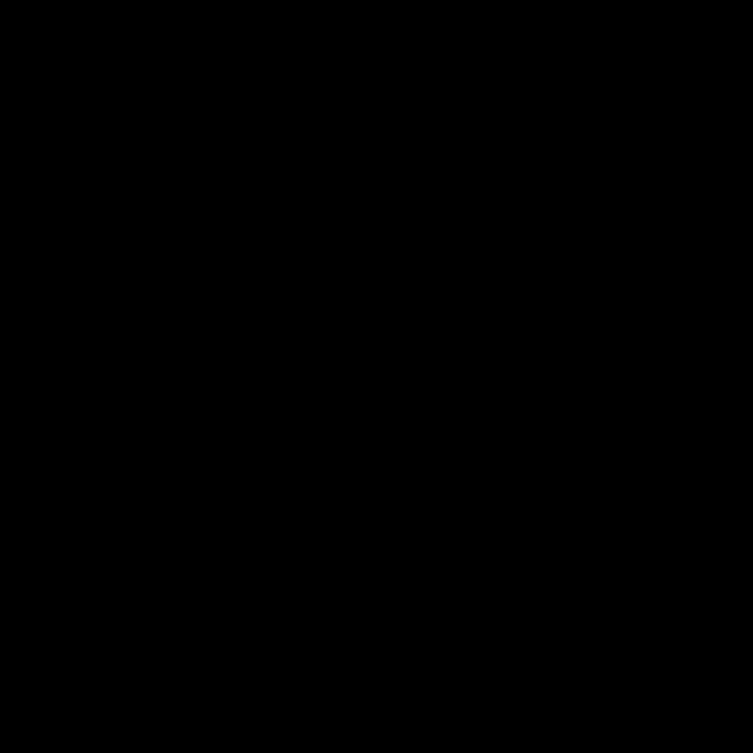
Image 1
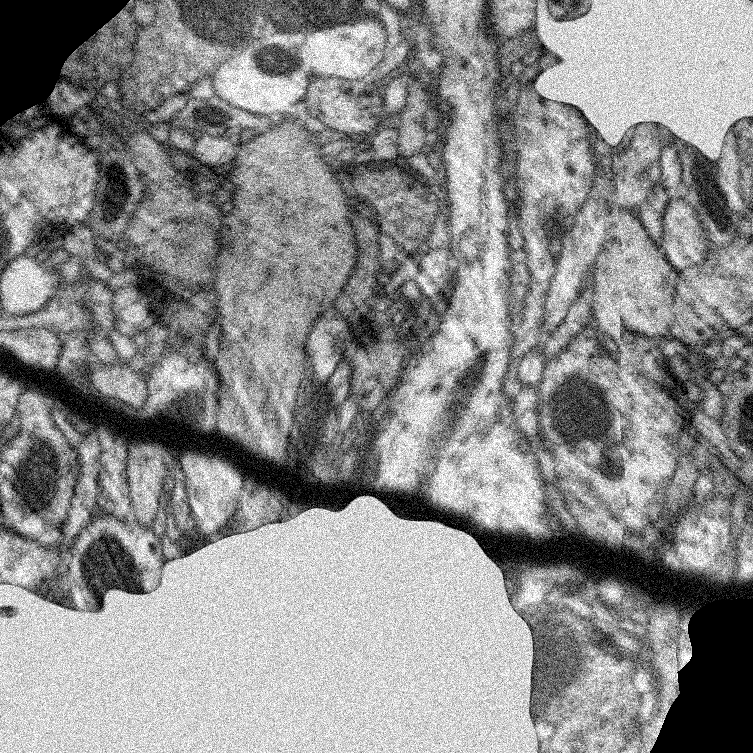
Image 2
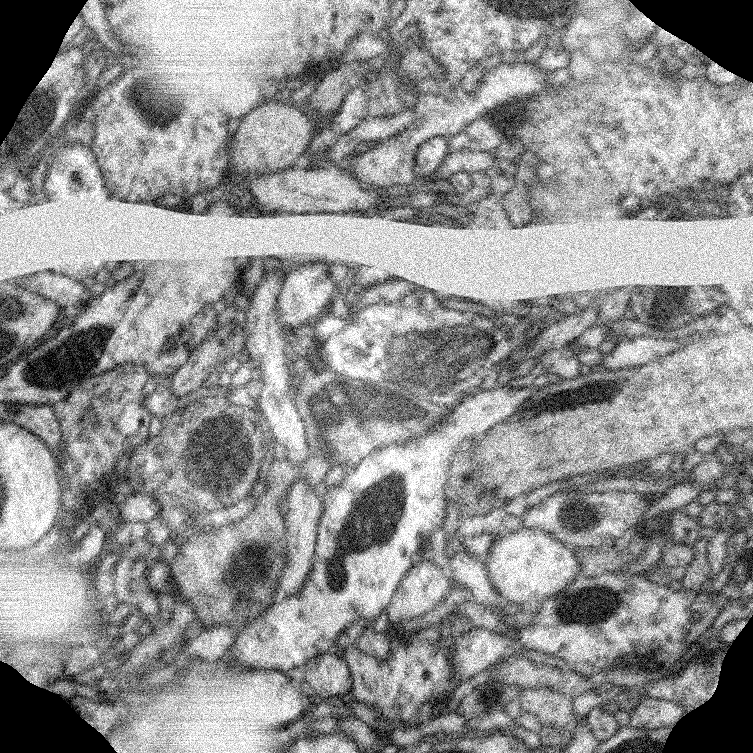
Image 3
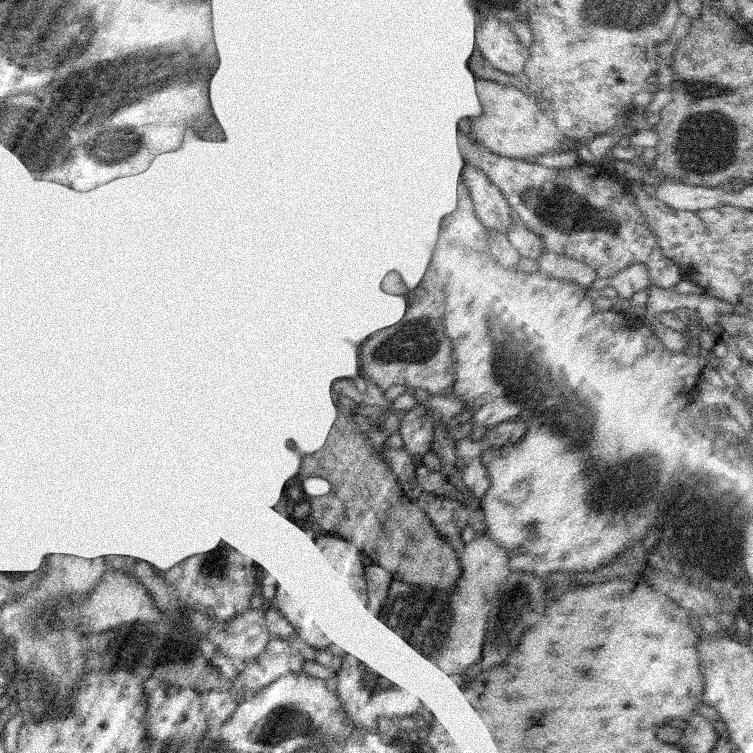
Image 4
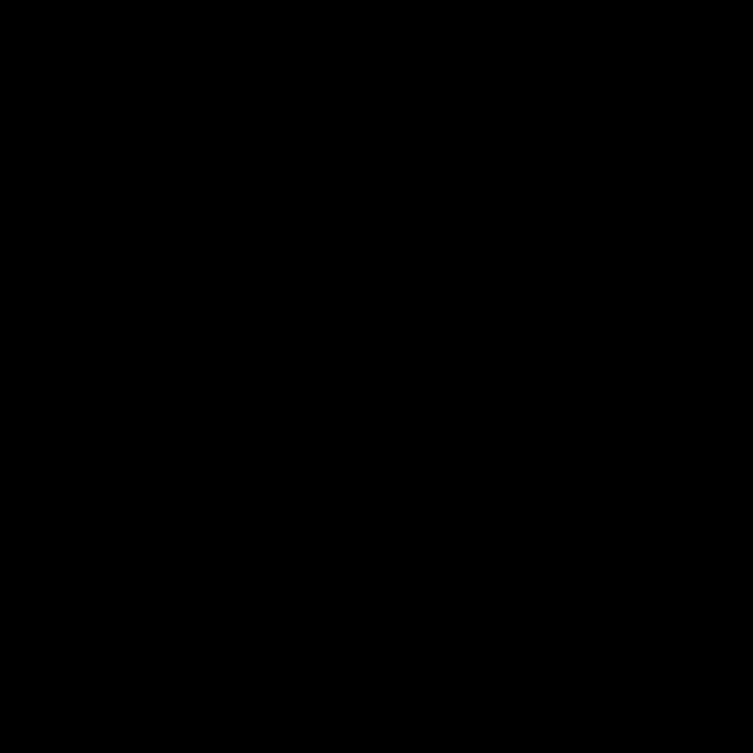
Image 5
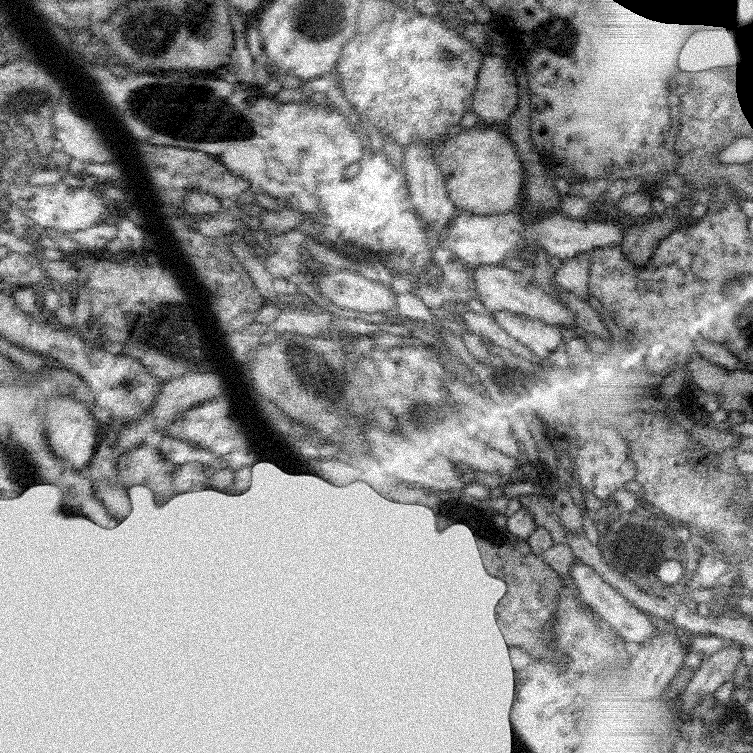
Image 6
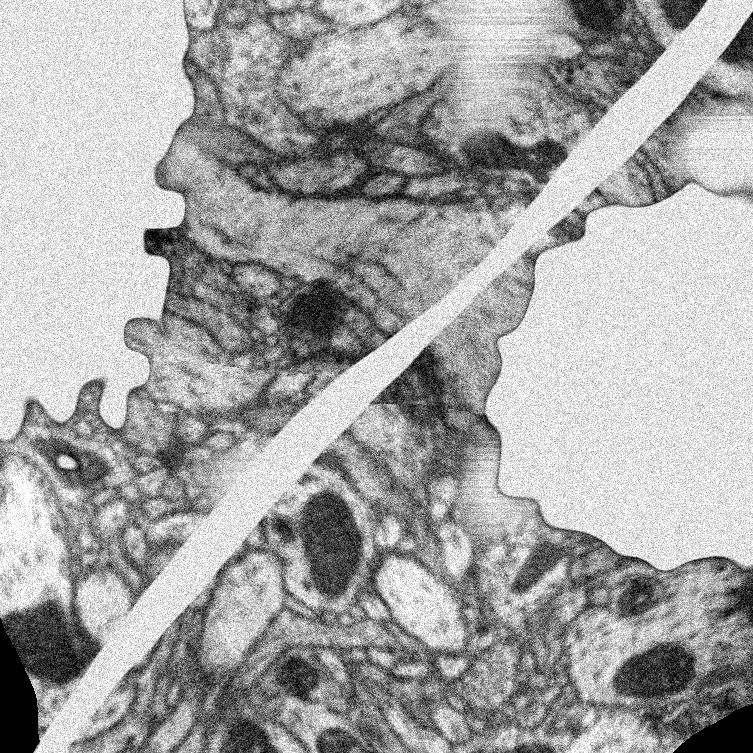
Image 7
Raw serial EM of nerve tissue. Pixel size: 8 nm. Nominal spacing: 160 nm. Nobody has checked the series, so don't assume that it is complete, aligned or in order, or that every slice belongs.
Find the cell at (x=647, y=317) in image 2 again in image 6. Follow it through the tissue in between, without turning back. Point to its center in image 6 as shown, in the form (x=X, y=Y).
(x=482, y=173)

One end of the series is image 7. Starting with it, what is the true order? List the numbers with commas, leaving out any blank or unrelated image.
7, 2, 4, 6, 3

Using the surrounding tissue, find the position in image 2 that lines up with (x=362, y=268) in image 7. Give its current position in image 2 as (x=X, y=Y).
(x=442, y=365)

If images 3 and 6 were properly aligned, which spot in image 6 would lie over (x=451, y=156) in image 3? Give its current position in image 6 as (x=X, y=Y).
(x=561, y=355)

